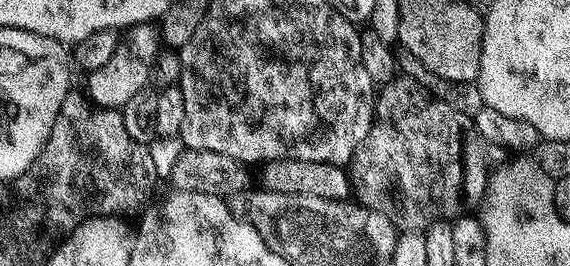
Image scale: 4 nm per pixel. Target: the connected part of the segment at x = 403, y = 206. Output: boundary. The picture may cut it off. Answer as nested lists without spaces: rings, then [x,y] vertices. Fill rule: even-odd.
[[[430,102],[427,103],[424,109],[425,116],[426,128],[402,128],[406,126],[398,122],[376,122],[370,127],[368,134],[364,134],[364,142],[360,142],[360,146],[355,150],[354,157],[350,159],[348,165],[353,199],[366,208],[376,210],[376,214],[384,214],[384,218],[392,221],[399,233],[425,233],[426,228],[432,226],[432,222],[436,222],[437,220],[453,221],[458,216],[454,208],[457,208],[460,212],[463,211],[463,208],[458,204],[458,128],[454,128],[454,110],[452,110],[452,106],[448,106],[447,104]]]

